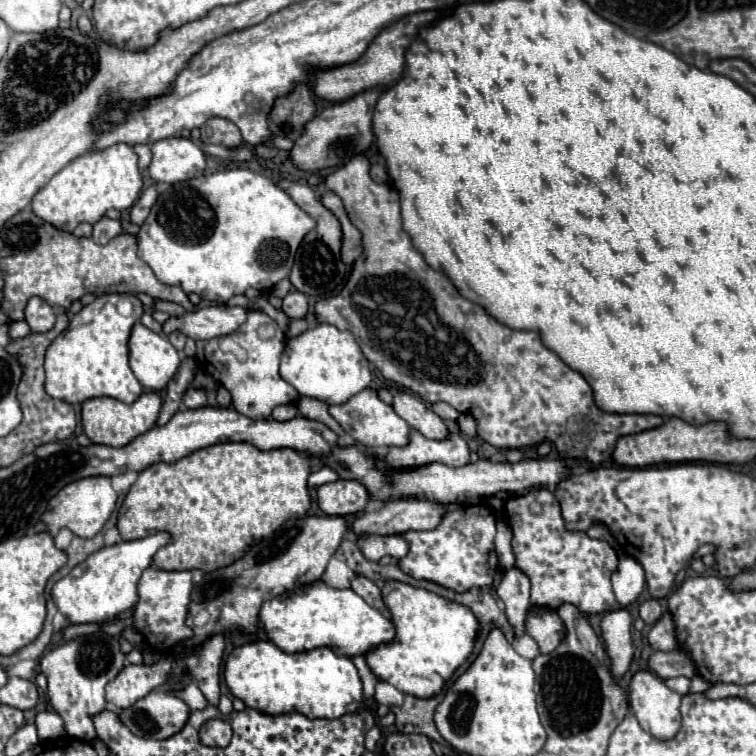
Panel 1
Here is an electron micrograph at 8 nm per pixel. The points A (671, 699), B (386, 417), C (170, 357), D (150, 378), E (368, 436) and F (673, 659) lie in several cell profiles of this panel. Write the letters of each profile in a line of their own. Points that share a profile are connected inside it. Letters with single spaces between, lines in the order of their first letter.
A
B E
C D
F

